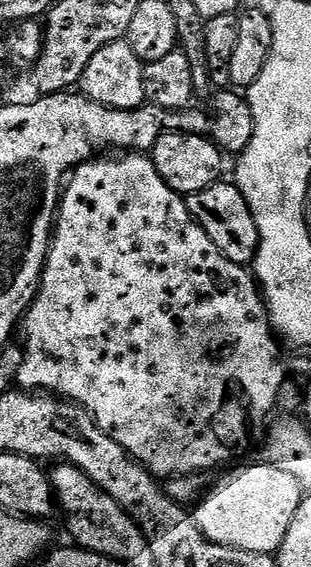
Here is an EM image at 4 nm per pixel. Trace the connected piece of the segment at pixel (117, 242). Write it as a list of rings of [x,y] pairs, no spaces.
[[[123,155],[120,161],[99,161],[103,159],[92,159],[80,165],[74,173],[70,174],[69,180],[66,182],[63,195],[59,203],[59,212],[55,222],[55,232],[51,238],[51,249],[47,253],[47,261],[43,264],[43,277],[39,281],[39,292],[36,293],[34,301],[31,303],[30,309],[27,310],[21,321],[21,333],[23,329],[23,342],[21,348],[23,350],[23,362],[19,368],[19,376],[17,385],[23,391],[42,391],[48,395],[58,395],[66,400],[75,402],[76,405],[82,405],[84,409],[91,412],[91,418],[97,422],[104,431],[117,443],[121,443],[121,447],[125,447],[125,451],[134,461],[149,470],[157,479],[178,479],[188,475],[196,475],[202,469],[215,469],[218,465],[223,465],[243,444],[247,441],[247,417],[253,424],[259,425],[271,412],[275,409],[275,404],[279,401],[279,396],[283,393],[283,388],[287,385],[287,372],[290,371],[291,365],[285,358],[279,357],[279,345],[276,334],[271,328],[271,318],[267,315],[267,303],[263,300],[263,294],[252,274],[246,268],[237,263],[233,263],[222,253],[217,247],[217,243],[213,243],[213,239],[209,239],[209,235],[205,235],[205,231],[195,222],[193,215],[189,211],[186,200],[180,194],[174,193],[169,187],[169,183],[165,183],[165,179],[161,179],[161,175],[157,171],[157,167],[152,163],[150,156],[147,155]]]

